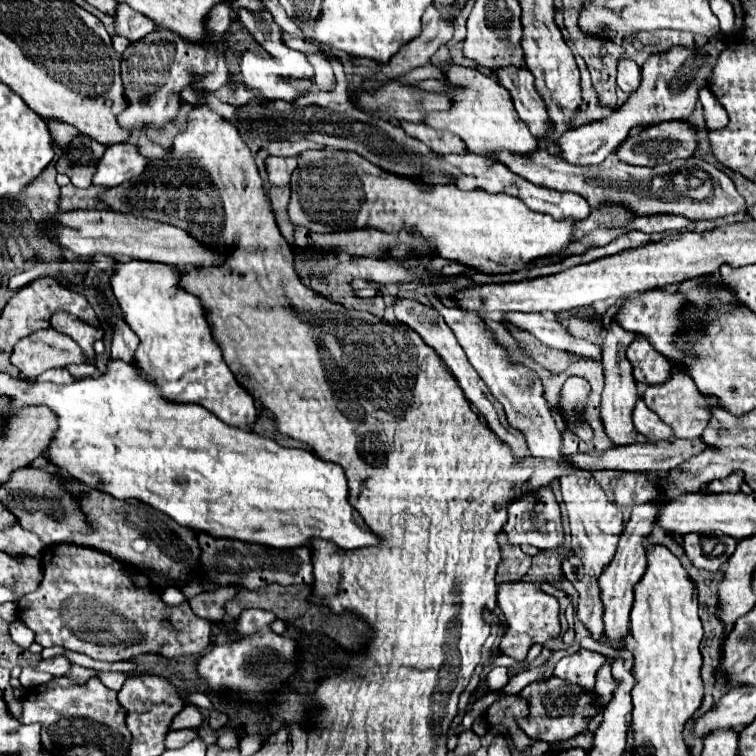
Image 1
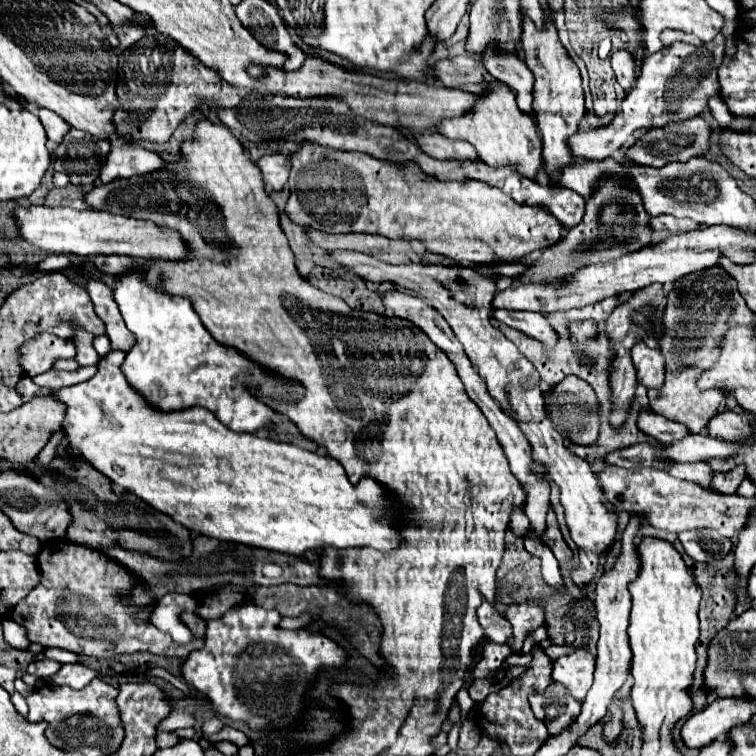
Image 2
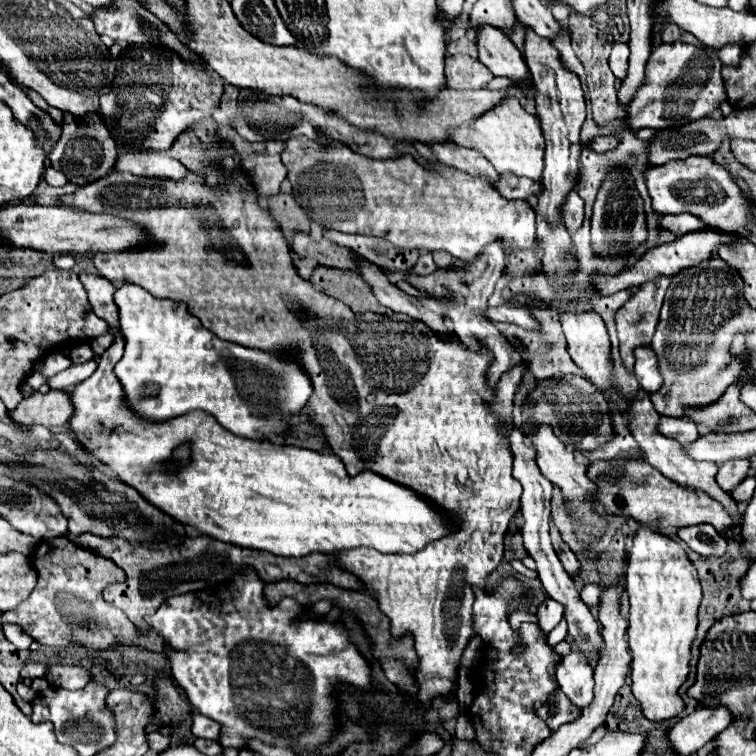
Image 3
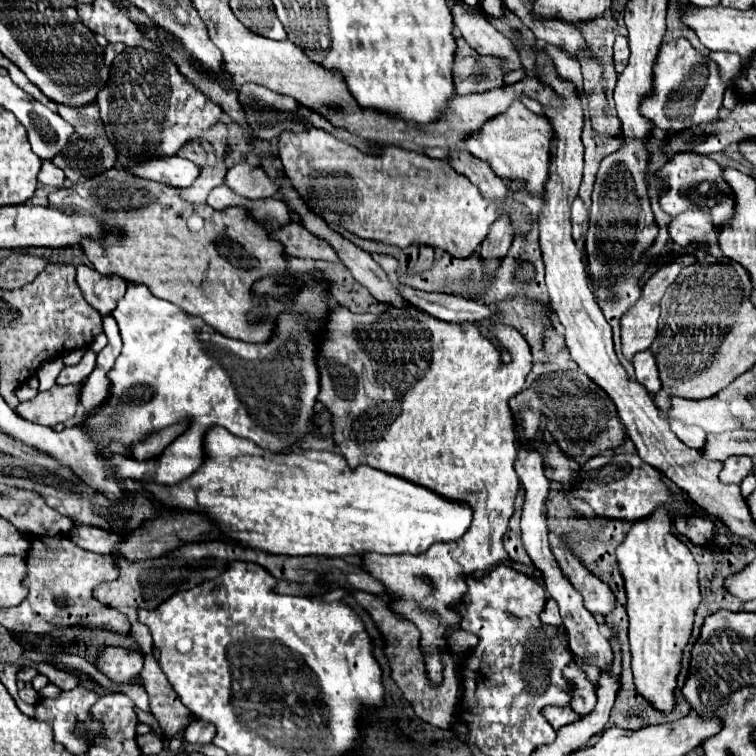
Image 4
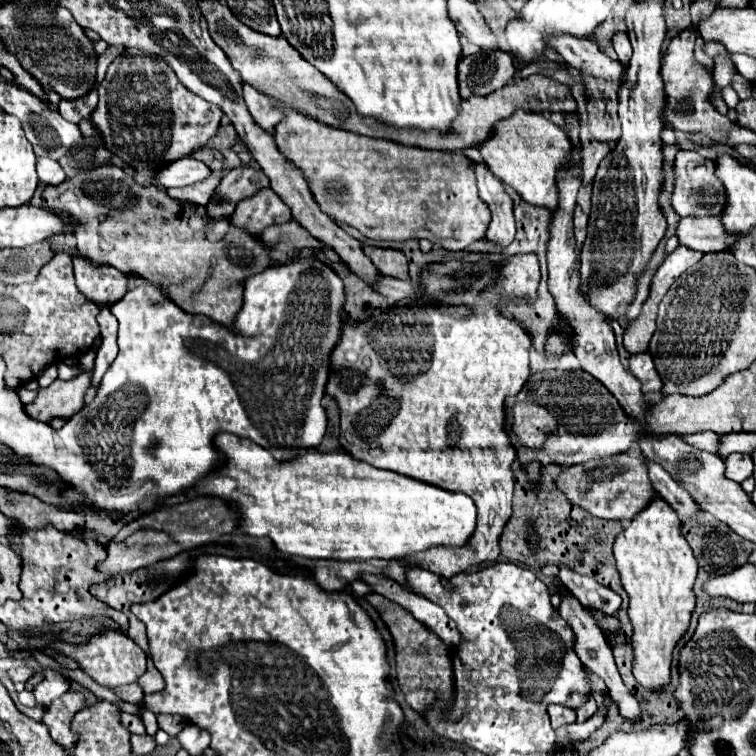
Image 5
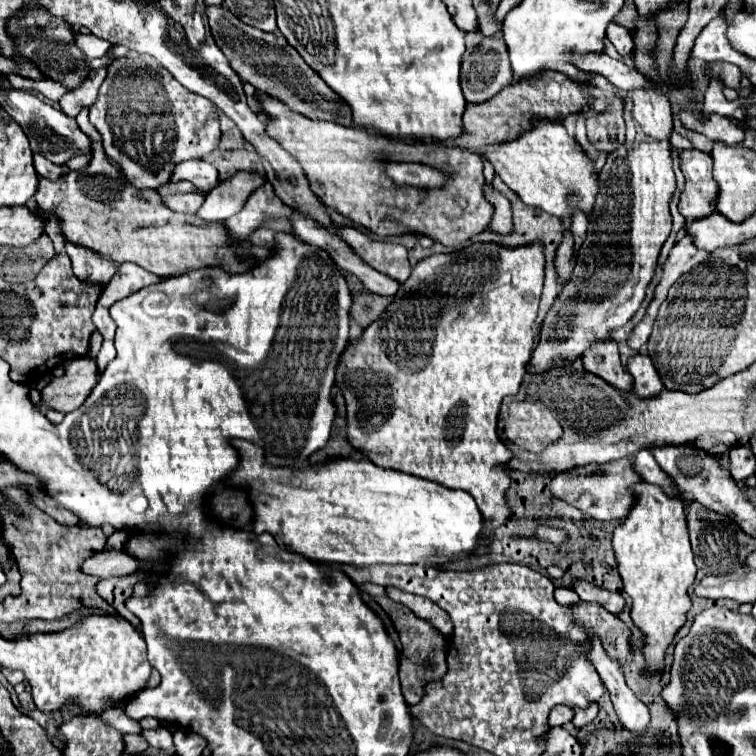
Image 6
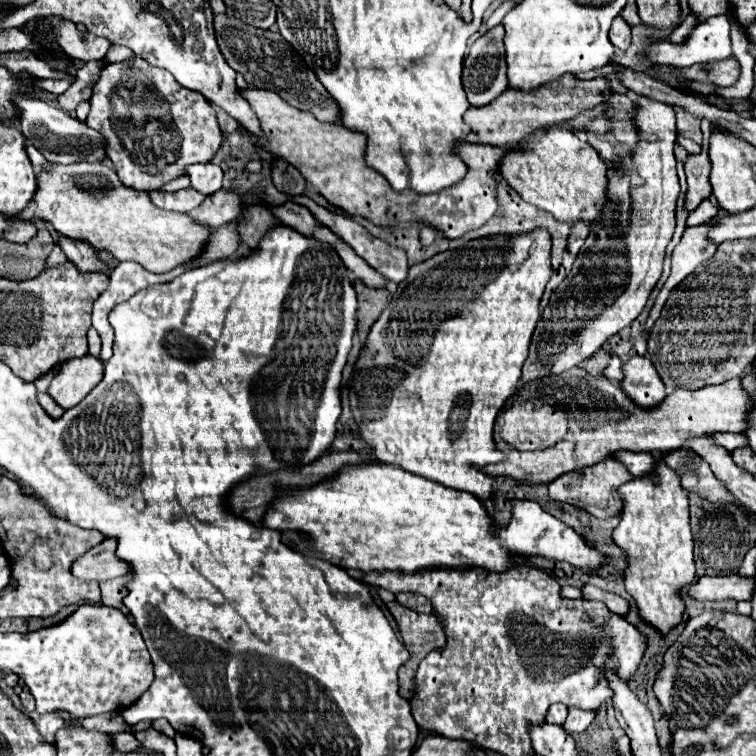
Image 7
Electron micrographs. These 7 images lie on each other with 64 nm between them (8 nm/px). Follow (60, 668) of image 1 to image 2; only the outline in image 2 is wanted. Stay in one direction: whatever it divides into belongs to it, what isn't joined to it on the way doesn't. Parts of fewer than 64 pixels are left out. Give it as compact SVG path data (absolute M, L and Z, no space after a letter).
M42 658L42 660L34 662L34 664L30 664L30 666L28 666L28 672L30 672L30 674L36 674L36 676L40 676L40 678L48 678L48 676L56 674L56 672L60 670L60 666L62 666L62 664L56 662L56 660Z

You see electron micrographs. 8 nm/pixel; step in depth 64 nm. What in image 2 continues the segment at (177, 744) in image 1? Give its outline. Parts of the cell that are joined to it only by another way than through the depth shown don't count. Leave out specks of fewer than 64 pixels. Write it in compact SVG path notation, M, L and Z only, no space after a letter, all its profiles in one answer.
M160 732L156 736L156 740L158 740L160 748L170 748L170 746L176 746L180 742L180 736L174 734L174 732Z

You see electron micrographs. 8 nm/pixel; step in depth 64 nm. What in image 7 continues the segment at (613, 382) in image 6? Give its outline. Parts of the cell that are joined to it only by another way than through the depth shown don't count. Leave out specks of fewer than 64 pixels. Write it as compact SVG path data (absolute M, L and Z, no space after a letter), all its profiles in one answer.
M610 352L610 362L608 366L602 370L602 376L606 376L608 380L616 380L616 382L622 382L624 380L624 374L622 374L622 360Z

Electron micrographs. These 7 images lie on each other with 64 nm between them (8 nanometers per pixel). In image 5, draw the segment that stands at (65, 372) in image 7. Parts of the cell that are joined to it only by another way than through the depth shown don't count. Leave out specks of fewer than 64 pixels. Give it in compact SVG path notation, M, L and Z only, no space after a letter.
M82 372L74 380L56 380L52 386L38 390L38 396L24 406L24 412L40 422L54 418L72 418L84 406L84 394L90 388L90 372Z

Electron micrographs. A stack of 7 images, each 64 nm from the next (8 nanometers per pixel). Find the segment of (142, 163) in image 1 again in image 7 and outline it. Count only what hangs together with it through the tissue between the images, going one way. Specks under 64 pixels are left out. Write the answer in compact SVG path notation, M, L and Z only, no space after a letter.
M210 162L206 164L192 164L186 168L186 174L192 182L192 188L202 192L204 196L212 194L222 188L224 172L220 166L214 166Z

